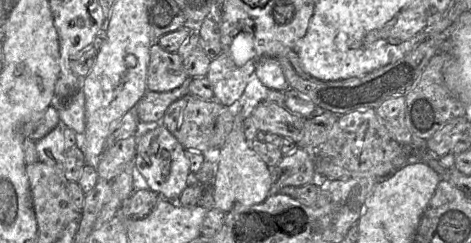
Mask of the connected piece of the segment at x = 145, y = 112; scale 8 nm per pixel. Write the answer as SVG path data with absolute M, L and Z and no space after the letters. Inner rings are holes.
M188 78L180 87L171 91L147 91L136 103L136 110L141 124L160 123L171 103L188 94Z

